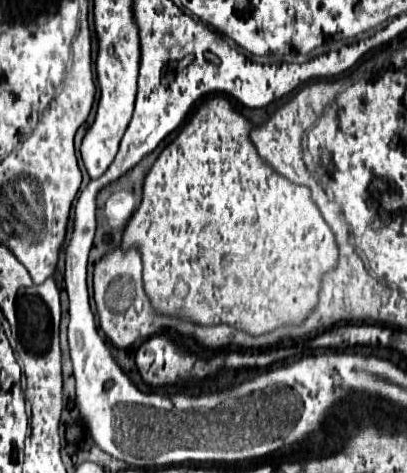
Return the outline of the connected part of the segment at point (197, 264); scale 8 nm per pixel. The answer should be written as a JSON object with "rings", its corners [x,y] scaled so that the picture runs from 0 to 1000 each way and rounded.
{"rings":[[[526,205],[526,209],[511,209],[506,218],[496,218],[482,230],[482,239],[472,243],[472,252],[442,273],[437,290],[393,323],[393,332],[383,336],[383,345],[364,362],[364,370],[354,378],[349,429],[344,429],[344,438],[334,442],[334,450],[319,459],[314,476],[310,476],[310,488],[305,488],[305,501],[300,501],[300,518],[305,522],[334,518],[344,526],[349,552],[354,552],[354,611],[359,611],[359,624],[369,628],[369,636],[373,636],[383,658],[408,662],[408,666],[442,666],[442,670],[457,670],[457,674],[467,674],[477,683],[491,683],[491,687],[560,683],[570,691],[585,691],[585,696],[600,696],[600,700],[614,700],[614,704],[634,708],[634,704],[654,704],[654,700],[663,700],[673,691],[713,683],[713,666],[717,666],[717,683],[737,683],[737,679],[752,674],[752,666],[771,653],[771,645],[781,636],[781,611],[786,611],[781,577],[796,573],[796,569],[816,569],[826,560],[830,516],[826,514],[816,478],[806,476],[776,429],[767,429],[762,400],[742,395],[742,391],[722,391],[708,378],[678,370],[634,332],[634,323],[629,323],[629,315],[624,315],[624,307],[619,307],[619,298],[609,290],[614,273],[619,273],[619,260],[604,256],[575,230],[565,209]]]}

